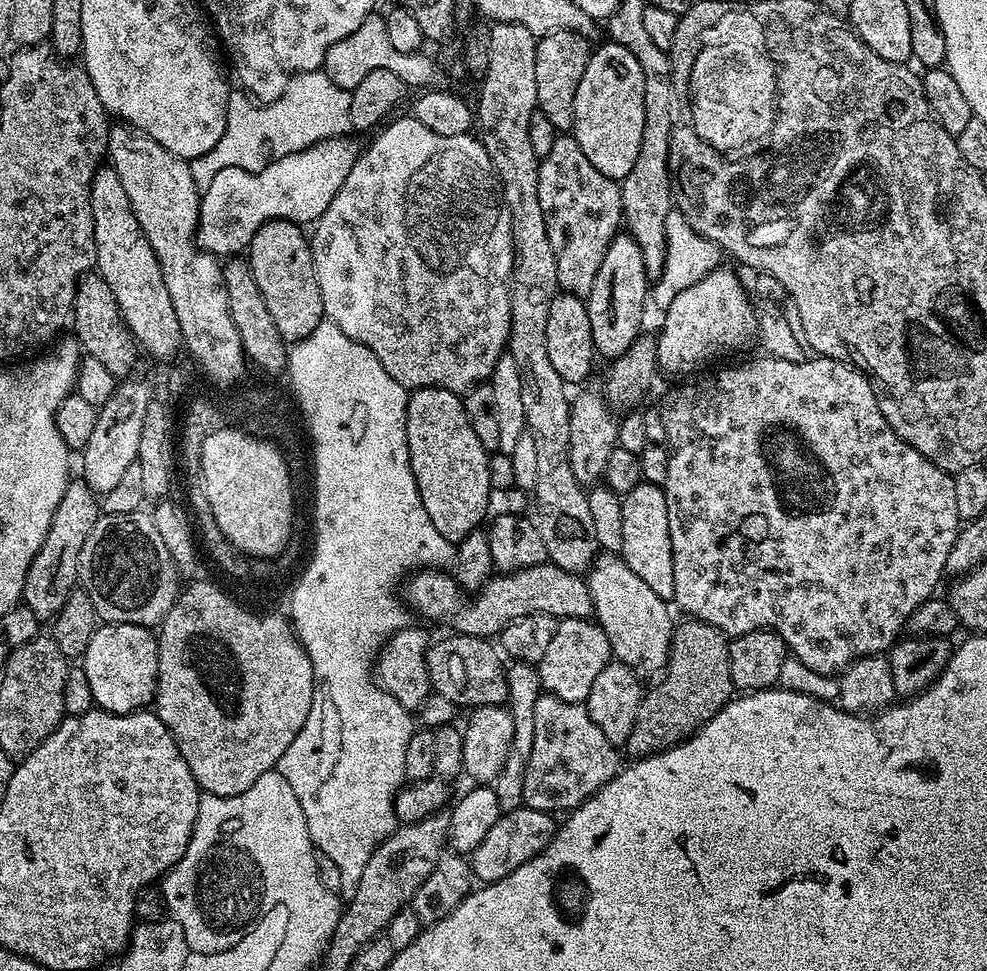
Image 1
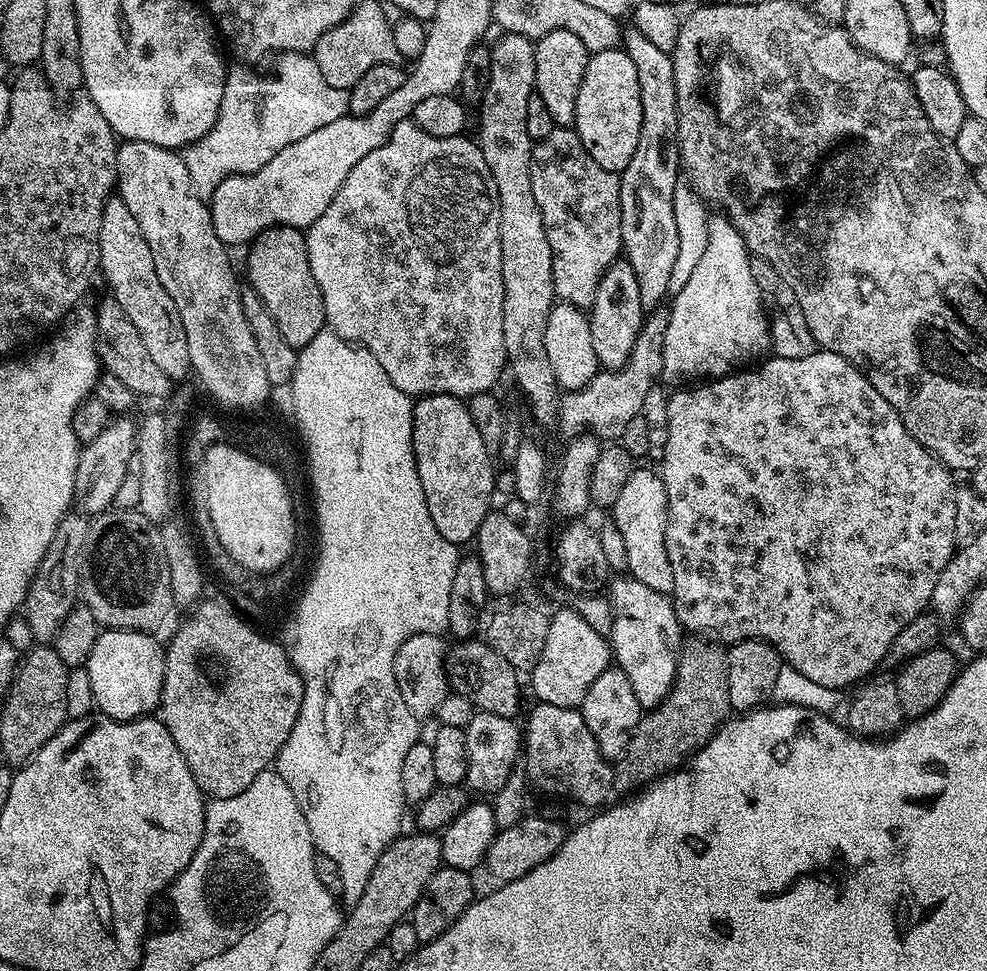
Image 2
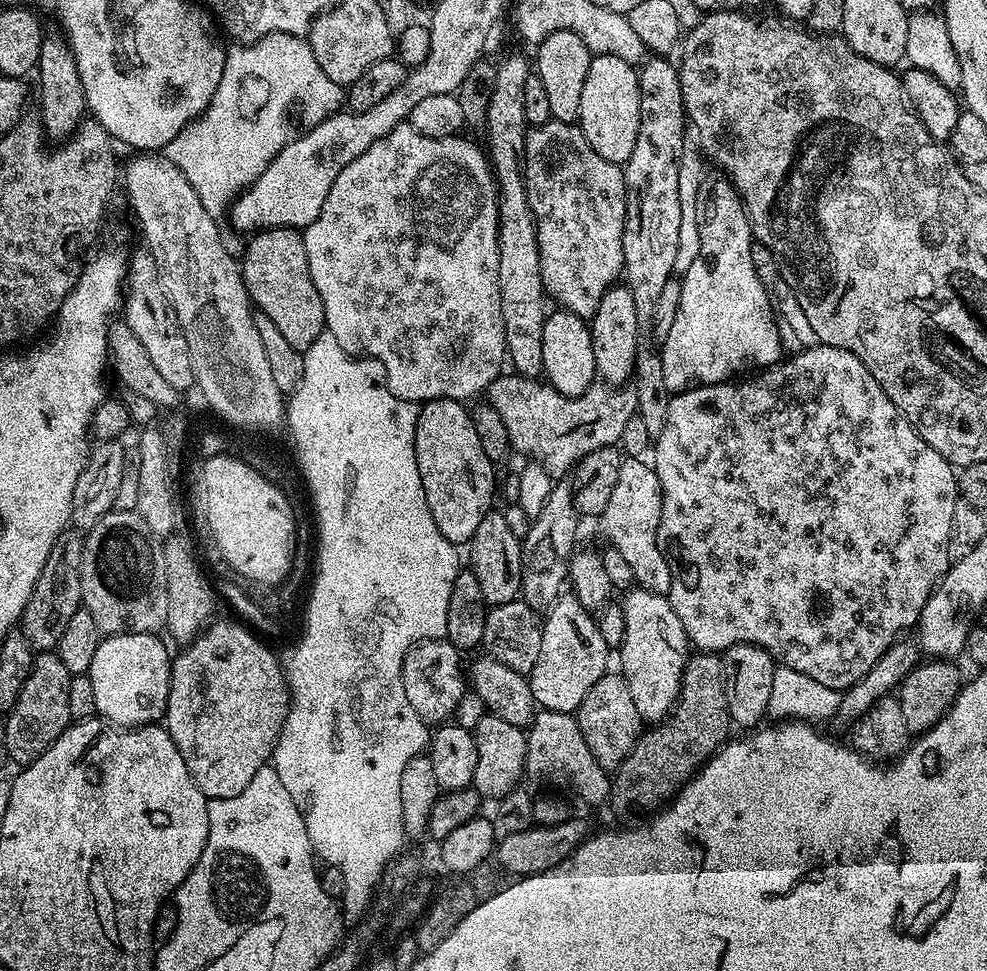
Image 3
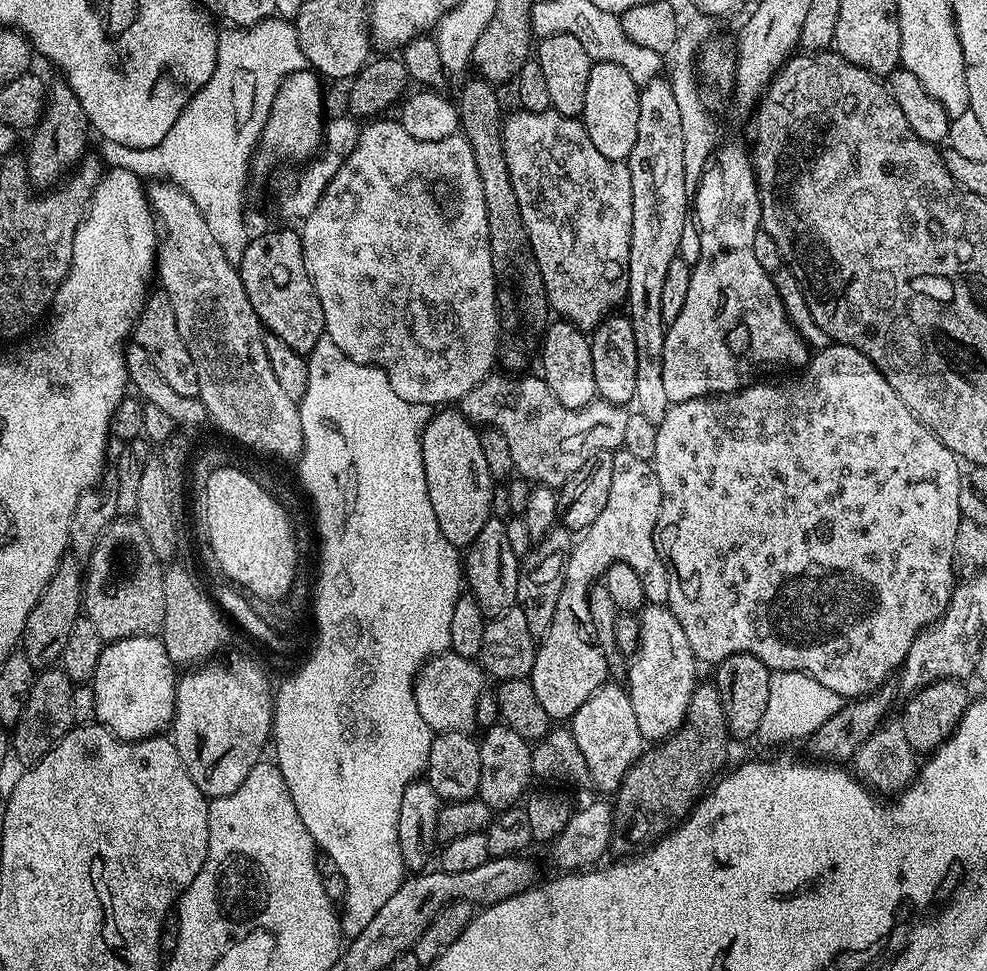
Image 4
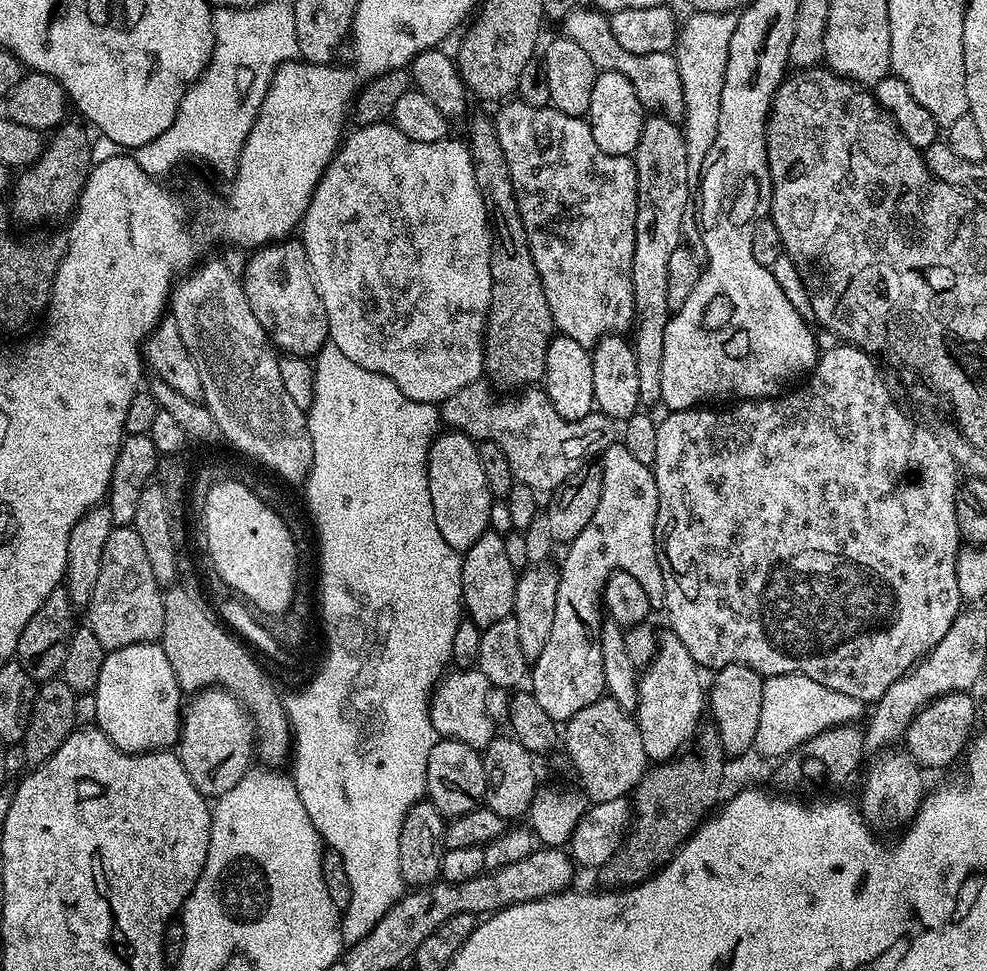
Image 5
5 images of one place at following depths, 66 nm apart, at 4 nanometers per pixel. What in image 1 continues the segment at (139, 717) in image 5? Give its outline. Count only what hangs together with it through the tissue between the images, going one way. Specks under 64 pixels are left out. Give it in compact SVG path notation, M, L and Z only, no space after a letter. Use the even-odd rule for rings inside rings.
M107 622L101 623L90 639L90 644L82 655L82 666L86 670L86 679L90 682L90 694L94 694L96 704L105 712L119 712L121 714L126 712L139 712L147 709L149 705L156 699L156 683L158 682L158 636L151 628L143 628L137 624L109 624Z

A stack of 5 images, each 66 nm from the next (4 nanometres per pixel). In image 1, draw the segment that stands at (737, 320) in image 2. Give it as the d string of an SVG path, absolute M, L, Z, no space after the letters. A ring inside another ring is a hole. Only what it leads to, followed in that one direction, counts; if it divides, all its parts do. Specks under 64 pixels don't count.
M724 266L716 267L713 272L707 272L698 282L694 282L694 286L686 286L686 290L677 294L674 302L670 302L670 306L663 309L662 316L664 316L664 329L656 336L656 363L663 375L665 372L668 376L680 376L676 378L699 373L701 371L699 368L703 364L708 364L711 360L726 355L727 352L736 352L739 348L746 347L758 336L753 301L748 301L748 292L740 285L739 278Z

